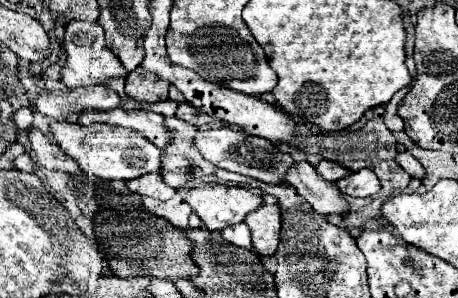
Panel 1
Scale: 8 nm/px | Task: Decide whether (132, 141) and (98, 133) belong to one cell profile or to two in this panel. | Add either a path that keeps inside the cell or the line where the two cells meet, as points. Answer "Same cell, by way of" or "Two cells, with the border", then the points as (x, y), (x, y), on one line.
Same cell, by way of (114, 140)

